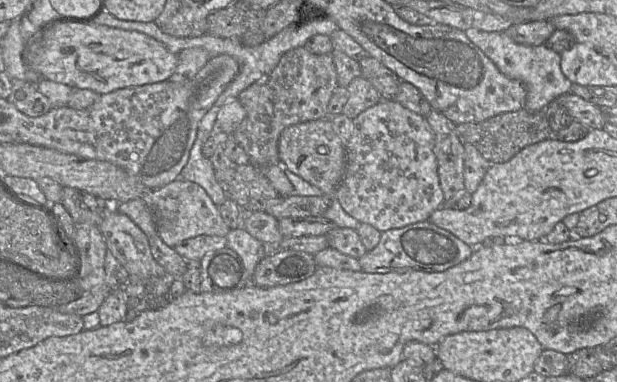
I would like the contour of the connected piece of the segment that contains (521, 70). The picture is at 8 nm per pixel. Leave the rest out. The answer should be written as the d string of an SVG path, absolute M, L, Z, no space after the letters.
M470 28L465 33L504 75L524 83L527 89L525 109L532 112L543 111L551 101L563 94L571 93L572 82L561 69L561 55L549 49L546 44L539 46L519 44L505 32L487 32Z

